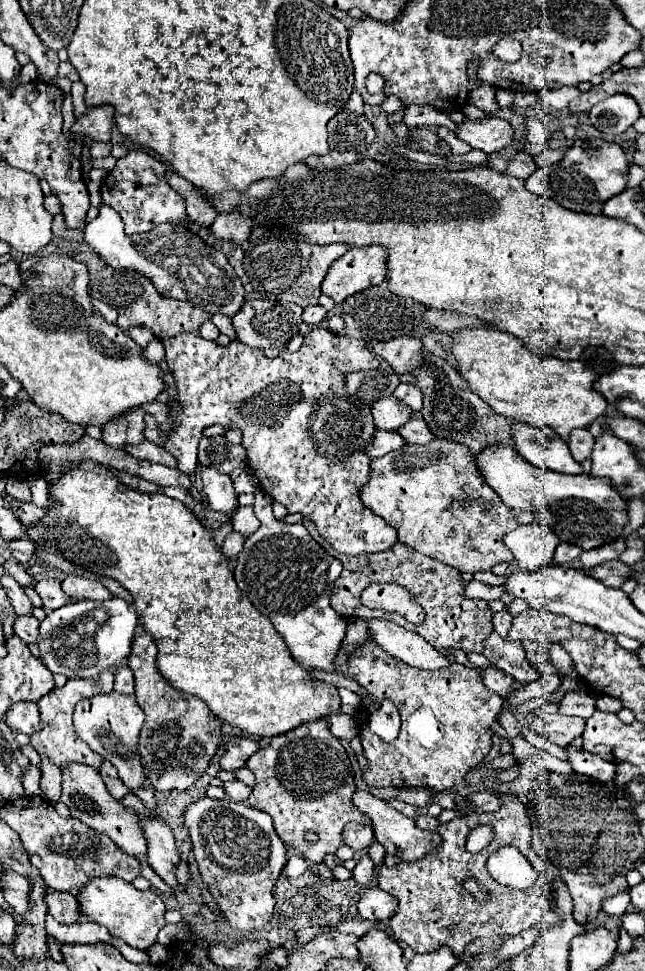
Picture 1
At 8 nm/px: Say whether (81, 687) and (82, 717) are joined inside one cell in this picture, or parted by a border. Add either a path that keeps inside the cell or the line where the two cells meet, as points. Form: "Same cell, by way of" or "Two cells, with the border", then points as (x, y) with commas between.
Two cells, with the border (104, 761), (97, 752), (89, 748), (89, 745), (77, 736), (74, 724), (72, 723), (72, 717), (75, 706), (81, 700), (113, 690)

